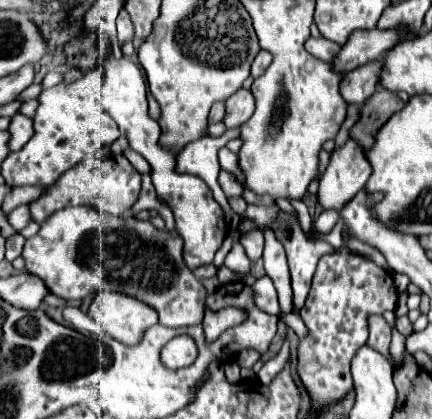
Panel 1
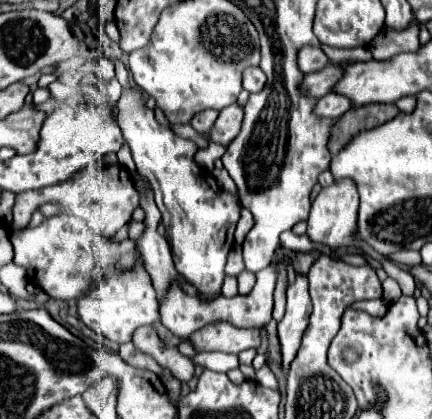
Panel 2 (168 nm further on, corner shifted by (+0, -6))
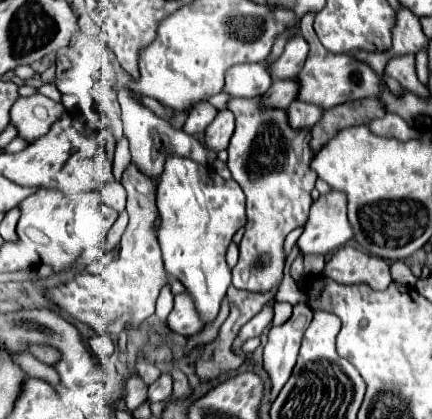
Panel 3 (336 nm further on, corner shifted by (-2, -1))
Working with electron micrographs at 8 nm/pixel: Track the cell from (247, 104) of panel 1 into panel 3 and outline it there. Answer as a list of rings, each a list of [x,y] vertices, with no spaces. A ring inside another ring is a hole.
[[[222,109],[222,111],[218,111],[218,115],[210,123],[210,127],[206,127],[204,145],[218,153],[228,147],[232,133],[234,133],[234,115],[228,109]]]

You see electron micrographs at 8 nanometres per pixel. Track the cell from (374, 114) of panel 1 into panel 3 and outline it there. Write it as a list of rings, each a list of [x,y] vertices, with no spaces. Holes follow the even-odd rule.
[[[358,99],[358,101],[336,105],[324,111],[322,119],[314,127],[310,127],[310,147],[318,151],[338,131],[352,125],[364,125],[382,115],[386,115],[386,111],[382,103],[378,103],[378,99]]]

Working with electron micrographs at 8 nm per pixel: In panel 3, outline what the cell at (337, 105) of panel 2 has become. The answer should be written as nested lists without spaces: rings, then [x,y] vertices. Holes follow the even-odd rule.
[[[294,101],[286,109],[286,115],[288,115],[290,127],[304,129],[304,127],[312,127],[322,117],[322,109],[318,109],[316,105],[308,105],[308,103]]]

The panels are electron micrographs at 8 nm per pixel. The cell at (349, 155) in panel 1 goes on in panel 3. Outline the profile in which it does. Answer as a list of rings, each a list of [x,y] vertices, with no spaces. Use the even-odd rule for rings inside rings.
[[[330,191],[312,203],[304,233],[296,245],[304,255],[326,255],[346,245],[350,239],[352,227],[346,217],[346,195],[340,191]]]

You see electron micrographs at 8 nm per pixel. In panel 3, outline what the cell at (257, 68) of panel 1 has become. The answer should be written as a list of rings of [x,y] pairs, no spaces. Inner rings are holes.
[[[244,63],[238,67],[230,67],[230,71],[226,71],[226,89],[222,91],[230,97],[252,99],[264,95],[270,83],[272,77],[268,75],[264,63]]]

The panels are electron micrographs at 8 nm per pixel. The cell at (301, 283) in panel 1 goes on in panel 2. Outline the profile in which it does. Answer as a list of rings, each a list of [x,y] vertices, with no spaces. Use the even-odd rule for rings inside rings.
[[[294,272],[294,280],[288,286],[288,302],[286,302],[286,314],[278,322],[278,338],[282,344],[282,364],[284,370],[288,370],[290,362],[294,360],[300,338],[306,330],[308,316],[312,312],[310,296],[308,296],[308,276]]]

